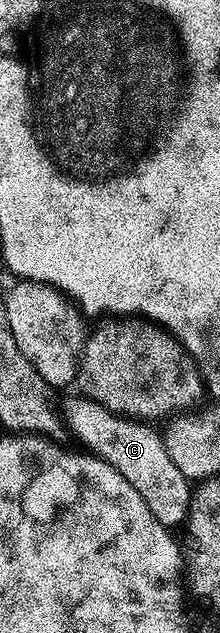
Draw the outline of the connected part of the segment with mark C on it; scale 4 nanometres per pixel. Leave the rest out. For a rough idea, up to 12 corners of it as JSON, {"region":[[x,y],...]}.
{"region":[[67,397],[61,421],[121,471],[162,525],[186,522],[192,482],[160,430]]}

